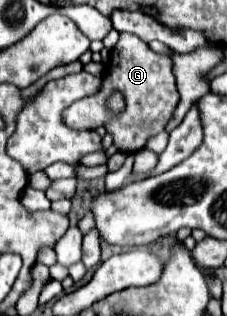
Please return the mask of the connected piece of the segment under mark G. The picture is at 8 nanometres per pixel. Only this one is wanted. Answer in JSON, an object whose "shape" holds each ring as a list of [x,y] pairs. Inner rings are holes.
{"shape":[[[120,33],[120,41],[110,51],[108,63],[110,63],[110,69],[106,65],[104,81],[102,81],[98,93],[72,103],[64,111],[64,121],[68,125],[72,125],[74,129],[106,127],[106,131],[112,135],[114,147],[118,151],[136,153],[146,147],[148,139],[152,139],[166,127],[174,107],[178,105],[180,95],[178,95],[178,87],[176,87],[176,77],[172,73],[172,59],[154,53],[140,37]],[[114,89],[122,91],[124,99],[126,99],[126,111],[122,115],[112,115],[104,107],[106,97]]]}

